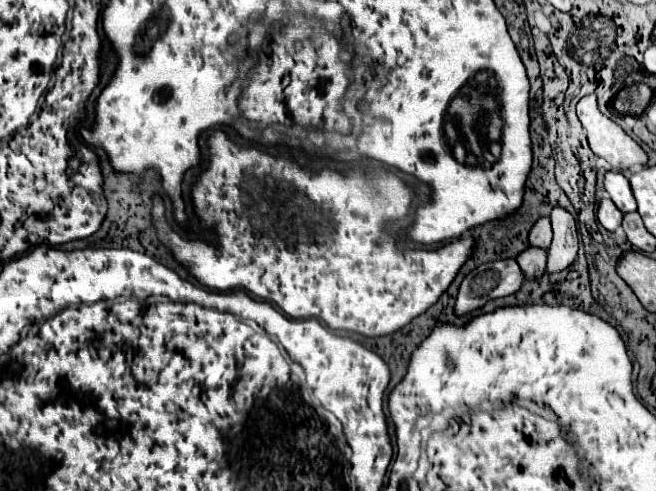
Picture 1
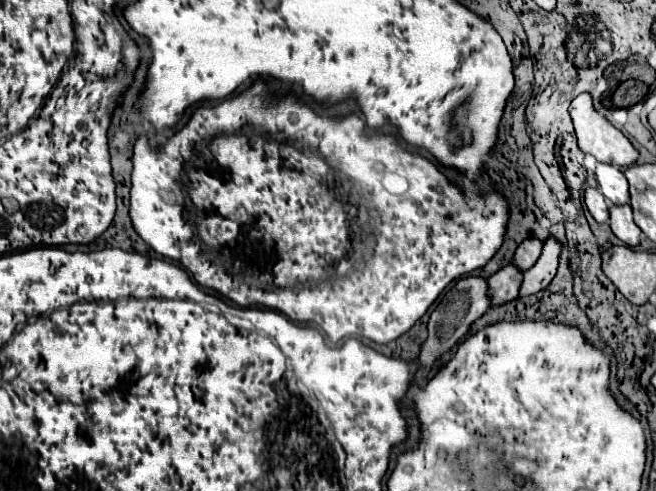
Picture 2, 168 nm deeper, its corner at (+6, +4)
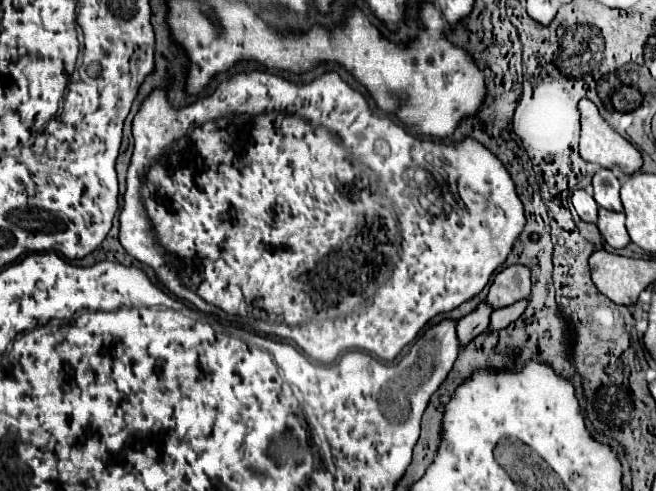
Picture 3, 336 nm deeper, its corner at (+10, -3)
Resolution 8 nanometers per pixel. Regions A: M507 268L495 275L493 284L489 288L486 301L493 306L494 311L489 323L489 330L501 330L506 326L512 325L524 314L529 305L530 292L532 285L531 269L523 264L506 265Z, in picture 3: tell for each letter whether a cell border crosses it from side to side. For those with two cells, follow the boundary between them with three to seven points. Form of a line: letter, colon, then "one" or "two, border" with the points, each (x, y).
A: two, border (529, 297), (511, 304), (494, 309)

